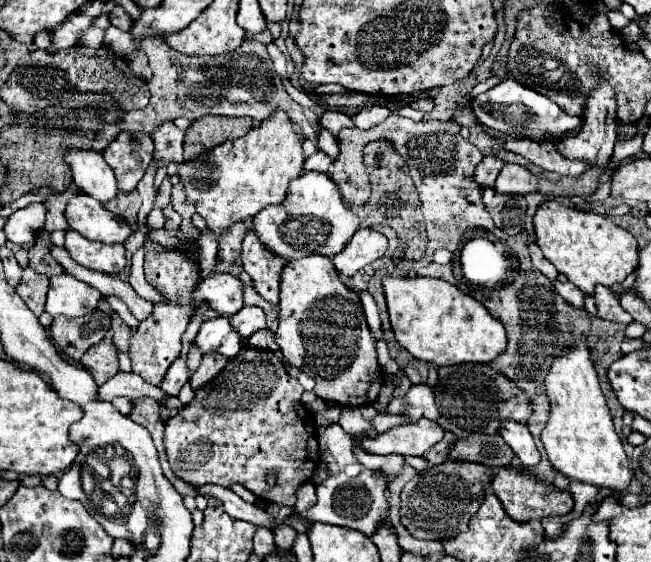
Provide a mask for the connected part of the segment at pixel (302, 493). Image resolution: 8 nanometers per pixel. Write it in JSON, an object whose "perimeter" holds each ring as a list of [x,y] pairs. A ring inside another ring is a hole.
{"perimeter":[[[312,480],[304,482],[300,488],[298,488],[298,494],[296,494],[298,502],[294,506],[296,512],[302,512],[306,508],[312,508],[312,504],[316,504],[316,486],[312,484]]]}

